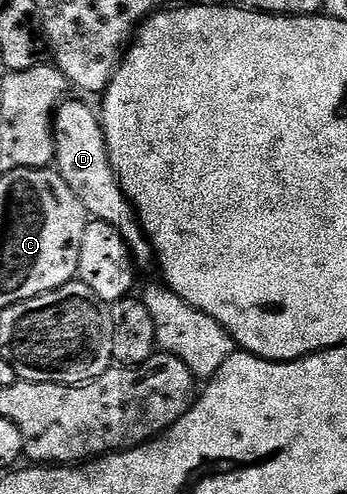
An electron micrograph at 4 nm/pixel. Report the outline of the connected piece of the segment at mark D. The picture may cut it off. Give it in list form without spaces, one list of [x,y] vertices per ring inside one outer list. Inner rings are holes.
[[[69,97],[53,112],[53,158],[55,170],[67,181],[67,189],[79,197],[86,216],[103,221],[123,237],[136,270],[145,271],[155,263],[155,252],[141,228],[137,211],[123,193],[107,149],[105,134],[101,128],[98,112],[85,103]]]

